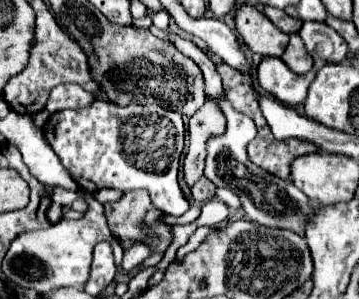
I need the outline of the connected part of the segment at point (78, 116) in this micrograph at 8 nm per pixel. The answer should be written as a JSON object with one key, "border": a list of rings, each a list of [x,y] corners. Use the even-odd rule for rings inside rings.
{"border":[[[96,99],[86,109],[80,111],[66,109],[54,113],[46,123],[46,139],[54,149],[54,153],[58,155],[60,163],[68,169],[74,181],[88,193],[96,193],[98,189],[104,187],[120,191],[148,189],[152,203],[168,215],[180,217],[190,207],[190,201],[186,199],[178,183],[178,161],[184,147],[184,123],[182,115],[176,111],[164,109],[160,105],[136,105],[136,103],[120,107],[112,101]]]}

